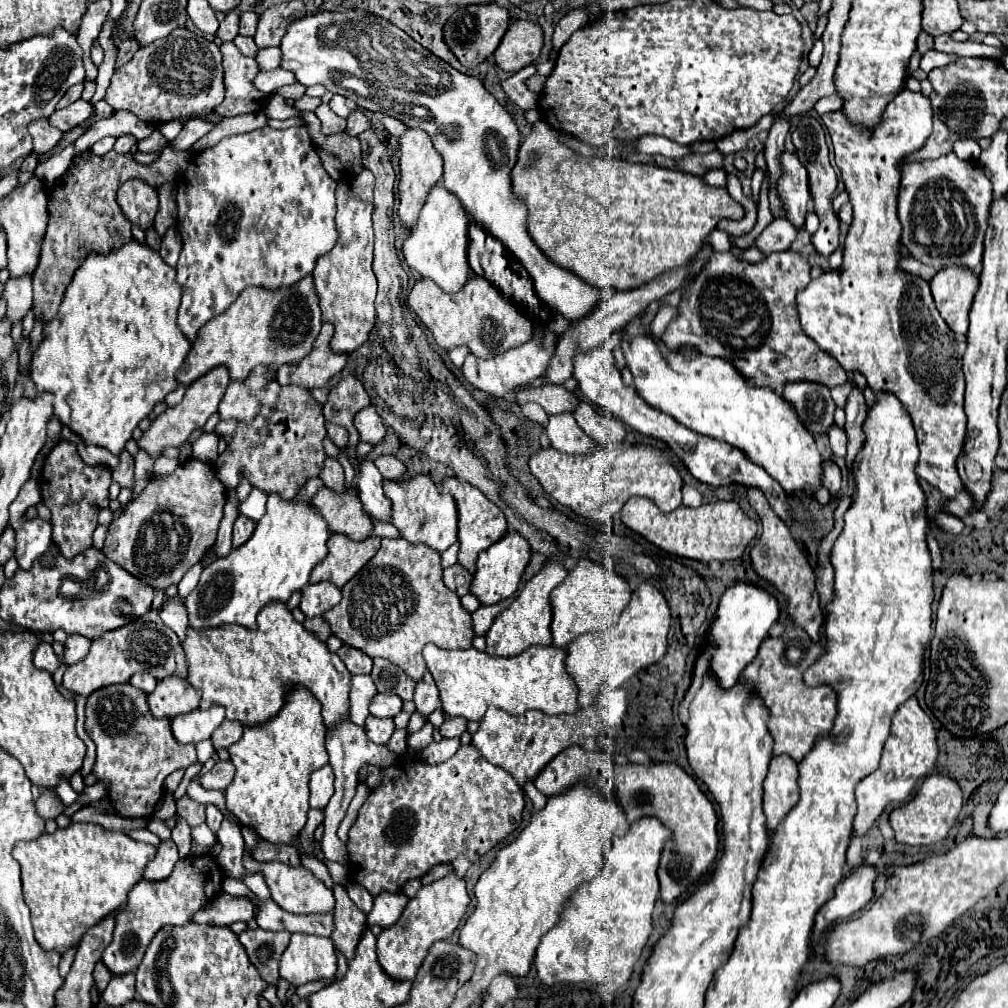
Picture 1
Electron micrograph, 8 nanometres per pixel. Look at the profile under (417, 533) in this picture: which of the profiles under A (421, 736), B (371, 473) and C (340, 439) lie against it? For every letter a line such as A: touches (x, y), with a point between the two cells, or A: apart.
A: apart
B: touches (388, 499)
C: apart

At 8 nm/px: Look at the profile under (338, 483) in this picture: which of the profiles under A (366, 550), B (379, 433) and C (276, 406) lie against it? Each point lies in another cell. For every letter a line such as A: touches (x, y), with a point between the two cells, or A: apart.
A: apart
B: apart
C: touches (322, 466)

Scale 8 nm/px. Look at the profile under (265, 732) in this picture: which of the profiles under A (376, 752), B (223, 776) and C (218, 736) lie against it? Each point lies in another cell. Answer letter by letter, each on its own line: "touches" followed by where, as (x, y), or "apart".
A: touches (325, 747)
B: touches (234, 773)
C: touches (238, 740)

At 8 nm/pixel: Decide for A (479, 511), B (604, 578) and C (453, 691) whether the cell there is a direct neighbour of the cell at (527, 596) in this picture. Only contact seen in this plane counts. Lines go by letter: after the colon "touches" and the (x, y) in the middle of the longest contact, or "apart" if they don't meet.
A: apart
B: touches (551, 607)
C: touches (517, 653)

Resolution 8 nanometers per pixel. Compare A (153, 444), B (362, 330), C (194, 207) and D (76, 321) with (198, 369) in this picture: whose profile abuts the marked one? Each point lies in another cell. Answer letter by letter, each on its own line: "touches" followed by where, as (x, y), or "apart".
A: touches (211, 369)
B: touches (317, 298)
C: touches (240, 293)
D: touches (182, 363)

